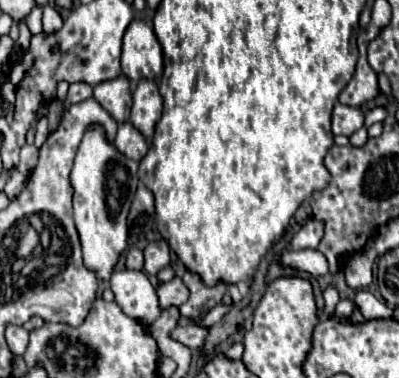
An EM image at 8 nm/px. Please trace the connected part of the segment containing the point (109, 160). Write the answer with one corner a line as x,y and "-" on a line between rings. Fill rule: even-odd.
90,124
70,172
74,190
74,222
80,234
84,264
98,274
100,280
110,280
112,268
126,250
128,226
126,216
138,186
138,162
128,160
108,138
100,124

